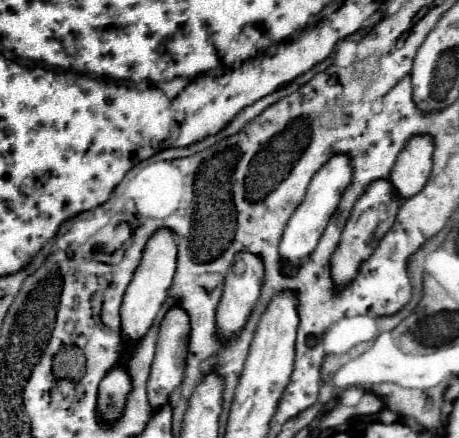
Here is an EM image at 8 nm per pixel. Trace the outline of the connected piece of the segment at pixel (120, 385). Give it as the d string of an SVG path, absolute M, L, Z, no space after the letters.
M120 362L120 366L116 366L100 384L98 412L106 420L116 420L122 414L126 394L130 392L130 378L128 378L126 368L122 364L124 362Z

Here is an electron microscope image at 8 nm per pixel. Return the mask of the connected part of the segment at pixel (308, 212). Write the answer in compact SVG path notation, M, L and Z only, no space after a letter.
M338 154L338 156L332 156L316 174L314 178L310 180L310 186L306 190L306 196L302 200L302 204L294 210L294 214L290 216L288 224L286 224L286 230L284 230L284 236L282 236L282 242L280 242L280 256L288 260L288 266L284 268L284 272L290 272L292 268L296 268L302 260L306 260L310 256L310 252L316 248L330 216L336 212L338 208L338 202L340 202L340 196L342 192L346 190L346 186L350 184L352 180L352 174L354 174L354 168L350 164L350 156L346 154Z

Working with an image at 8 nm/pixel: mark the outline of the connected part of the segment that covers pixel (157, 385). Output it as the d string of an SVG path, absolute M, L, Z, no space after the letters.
M174 304L162 324L160 324L160 334L158 334L158 344L156 344L156 356L152 362L152 372L148 378L148 400L152 410L160 408L162 404L168 402L170 394L174 392L174 388L182 382L184 376L184 368L186 368L186 352L188 352L188 340L190 340L190 316L188 312L180 306Z

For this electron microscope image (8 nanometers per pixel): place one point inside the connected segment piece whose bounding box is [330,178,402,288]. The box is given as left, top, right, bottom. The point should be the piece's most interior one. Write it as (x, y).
(374, 213)

